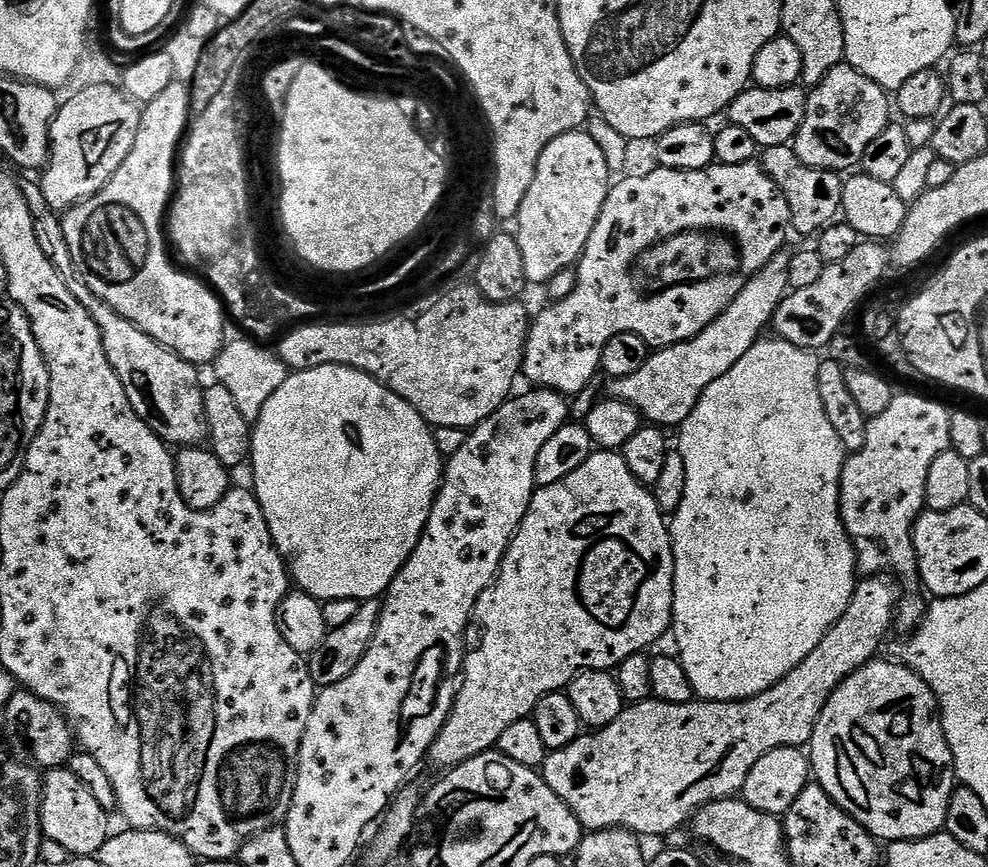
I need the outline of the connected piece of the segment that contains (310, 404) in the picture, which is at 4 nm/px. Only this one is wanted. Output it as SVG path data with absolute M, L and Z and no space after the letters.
M323 364L317 368L308 368L305 372L293 371L274 394L270 402L262 406L262 414L252 428L252 451L250 465L252 476L256 479L254 491L266 518L266 526L272 535L272 541L287 568L291 583L299 591L313 596L321 602L326 600L376 600L383 597L390 582L402 570L410 554L418 546L420 536L424 533L426 522L430 518L432 503L442 483L442 457L432 437L433 429L421 418L418 410L410 402L394 394L385 384L379 384L370 374L348 368L344 364Z

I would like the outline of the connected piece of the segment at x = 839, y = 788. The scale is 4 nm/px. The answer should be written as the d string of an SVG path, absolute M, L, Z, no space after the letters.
M873 658L861 668L854 670L843 680L839 686L833 690L824 708L820 711L820 716L816 719L816 725L812 731L810 741L810 768L814 773L815 783L821 784L826 790L826 794L835 804L850 818L857 820L870 835L875 836L880 842L895 842L898 840L921 840L927 836L932 836L944 828L944 815L948 809L948 799L952 796L954 787L954 769L952 766L952 751L946 742L944 727L940 721L936 696L930 690L930 686L919 674L912 671L907 664L892 660L880 660Z

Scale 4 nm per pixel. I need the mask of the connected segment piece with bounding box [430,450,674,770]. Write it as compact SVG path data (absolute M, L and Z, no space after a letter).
M596 450L588 456L578 470L566 474L562 482L554 482L545 488L537 487L528 504L528 512L522 518L520 529L512 535L508 550L500 561L494 583L484 589L484 593L476 599L474 624L480 627L480 645L469 651L462 660L462 679L459 681L452 710L448 713L448 721L436 735L430 749L430 761L439 770L451 770L462 762L474 758L478 754L496 748L502 730L519 720L531 717L536 703L546 694L567 689L568 681L573 680L580 672L607 672L619 669L620 663L631 656L639 656L660 635L667 633L672 626L672 575L674 574L674 554L672 553L672 534L666 523L665 513L660 511L655 495L645 485L639 484L630 474L623 455L616 450Z

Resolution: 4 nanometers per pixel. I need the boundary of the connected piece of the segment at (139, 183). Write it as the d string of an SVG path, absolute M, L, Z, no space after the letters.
M177 78L173 80L170 86L166 86L166 90L162 90L162 94L158 94L158 98L147 101L143 105L140 113L140 129L134 138L134 146L126 154L126 162L122 162L122 166L118 166L118 170L114 174L114 178L110 178L110 182L106 182L106 186L98 193L97 196L92 196L89 200L84 200L81 204L75 204L73 208L68 209L62 216L62 227L64 230L64 241L72 255L72 261L76 264L76 271L79 275L84 277L88 283L88 289L92 291L103 304L108 304L114 309L119 316L128 320L134 326L142 329L151 340L157 340L163 348L169 348L175 356L181 356L187 364L194 364L197 366L211 365L212 361L216 359L220 349L226 343L226 335L224 336L224 316L226 320L226 308L222 303L221 297L203 279L191 276L193 273L179 272L178 269L172 265L172 260L168 257L168 248L164 245L166 241L166 213L170 208L170 201L174 196L174 173L177 171L178 153L182 148L182 141L185 139L186 133L190 127L190 113L193 111L194 105L192 102L191 91L186 87L185 81Z

